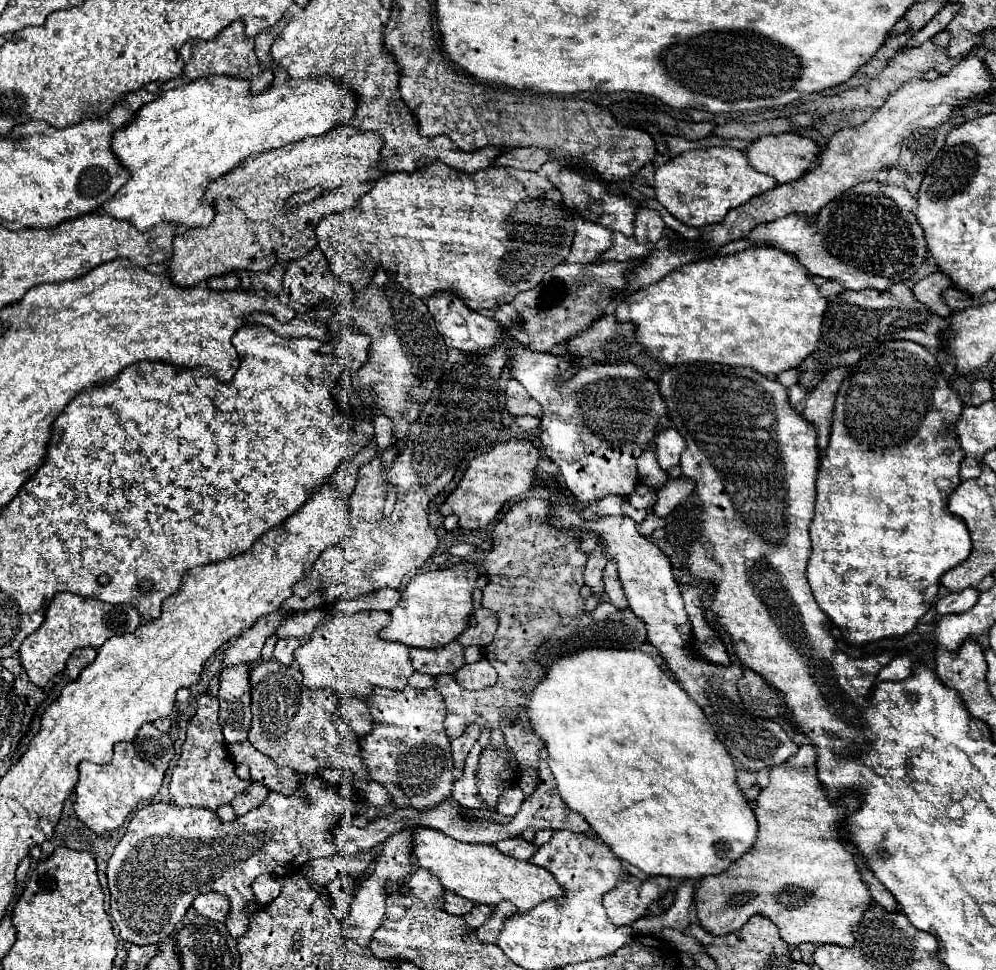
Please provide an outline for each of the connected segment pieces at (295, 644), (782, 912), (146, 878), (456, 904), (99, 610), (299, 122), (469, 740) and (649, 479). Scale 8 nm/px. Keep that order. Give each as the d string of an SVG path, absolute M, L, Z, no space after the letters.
M287 638L287 640L279 640L277 646L275 646L275 660L289 666L293 662L293 652L295 648L299 648L305 640L299 640L299 638Z
M811 744L799 746L797 756L793 754L789 762L773 766L769 776L771 782L761 790L753 808L759 822L757 842L741 860L733 862L729 870L717 876L703 878L699 882L699 888L695 892L697 918L707 932L723 936L741 928L753 914L763 914L779 928L781 938L789 946L803 942L853 946L853 932L861 924L865 910L873 904L869 888L865 888L865 884L861 882L855 854L849 848L851 842L843 842L843 818L861 806L861 794L845 792L837 800L827 800L825 786L817 778L817 748Z
M301 774L301 778L305 778L305 786L301 786L301 790L297 794L291 794L291 796L283 796L283 794L277 794L277 792L269 792L267 800L257 806L255 810L251 810L249 814L245 816L239 816L237 820L233 822L221 822L219 816L211 810L205 810L205 808L179 808L175 806L173 802L151 802L147 806L143 806L141 810L137 810L131 818L131 822L127 824L125 828L125 836L121 838L121 842L117 844L113 856L109 858L109 866L107 866L107 886L109 886L109 892L111 892L111 918L113 922L117 924L117 930L119 930L119 936L123 942L131 942L131 944L159 944L163 942L165 938L173 936L175 932L175 926L181 922L183 914L187 912L187 908L191 906L193 898L199 894L199 892L219 892L219 894L225 894L229 898L229 914L227 914L227 920L225 920L225 926L229 928L231 936L235 940L241 938L241 934L247 932L249 928L249 906L257 906L253 900L253 892L251 892L251 882L259 876L259 874L277 874L277 876L287 876L291 872L297 872L305 862L309 860L315 860L315 858L325 858L325 856L333 856L335 854L335 844L333 844L333 834L331 834L331 828L333 824L345 814L347 810L347 804L349 804L349 798L347 794L343 794L343 788L339 786L331 786L329 782L325 782L321 776L317 774Z
M445 894L445 910L449 914L457 914L457 916L463 916L467 914L469 910L473 910L473 902L469 902L467 898L457 898L457 894Z
M59 592L47 612L45 612L45 620L39 626L39 630L35 630L33 634L29 634L21 648L21 664L29 676L29 680L43 688L51 676L55 676L57 672L61 672L65 668L67 658L71 656L71 652L75 648L99 648L105 640L117 636L117 634L125 634L125 632L133 632L139 624L139 614L133 606L119 606L119 604L105 604L97 598L85 598L79 594L71 592Z
M207 76L163 92L153 102L141 106L129 124L113 132L111 150L121 166L129 170L131 178L111 200L99 206L97 212L125 220L141 232L161 222L177 228L205 228L213 220L213 206L203 204L203 194L211 182L229 174L245 158L257 156L259 152L329 132L341 120L351 118L355 106L353 94L337 78L307 78L301 82L287 80L279 88L267 88L265 92L251 96L247 80Z
M469 726L469 730L465 730L465 734L461 738L453 738L451 740L451 754L455 760L455 778L461 778L463 772L463 762L471 750L471 746L477 742L481 734L479 726Z
M645 450L641 454L641 458L637 460L637 468L639 468L641 482L645 482L651 488L661 488L667 480L667 472L659 466L654 450Z

